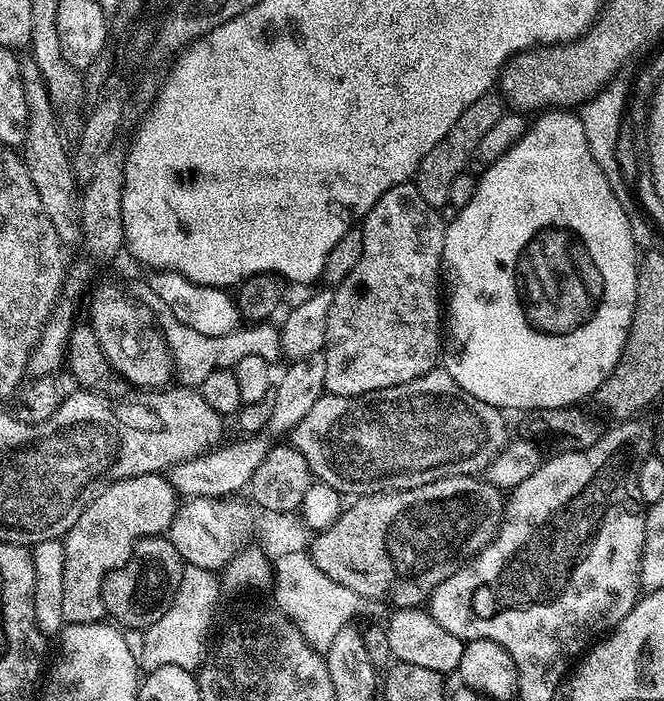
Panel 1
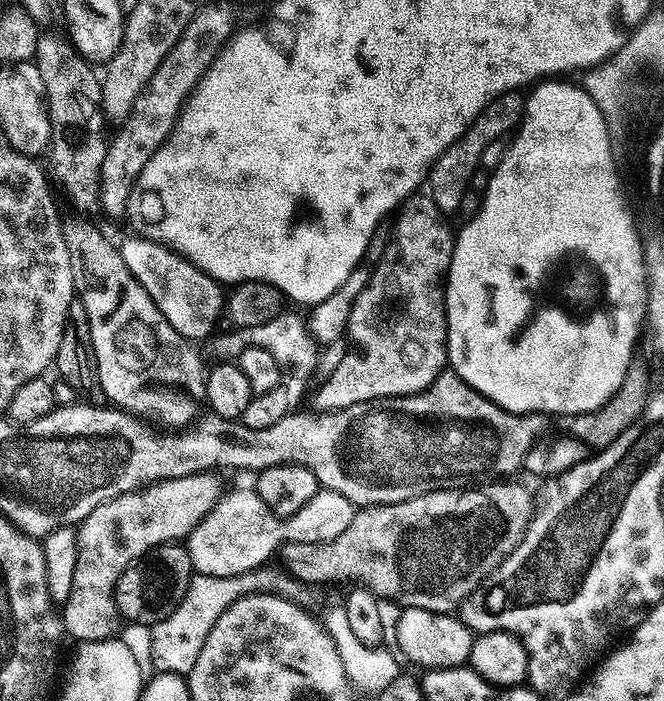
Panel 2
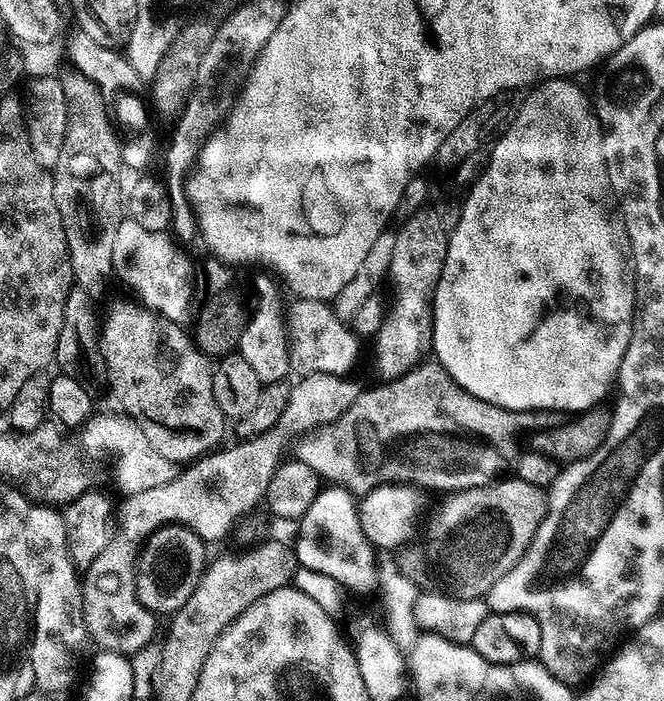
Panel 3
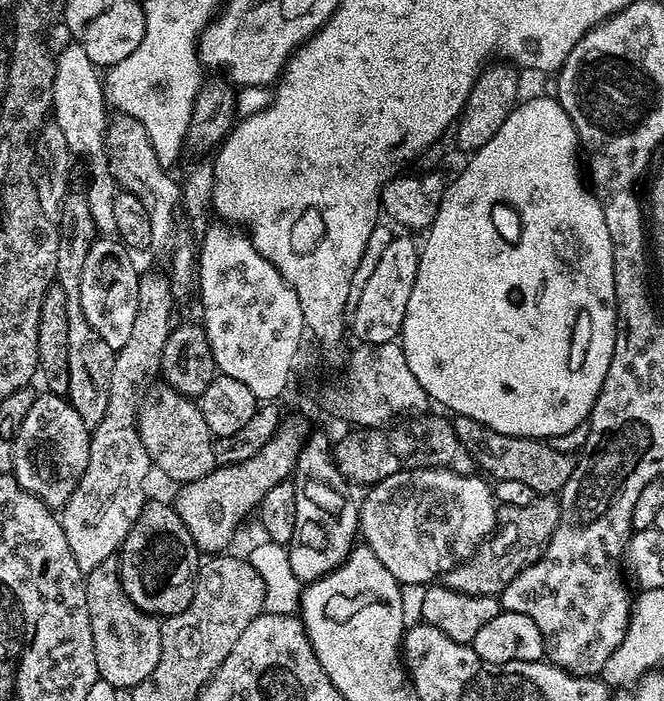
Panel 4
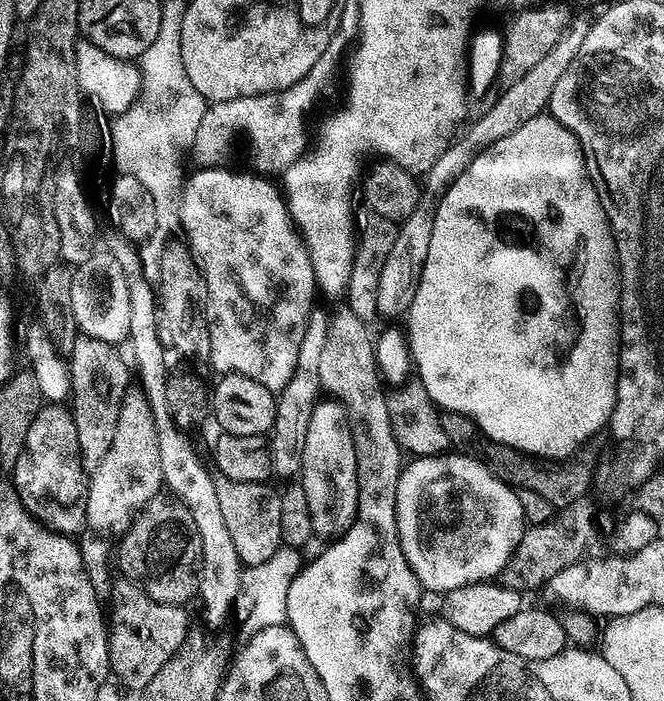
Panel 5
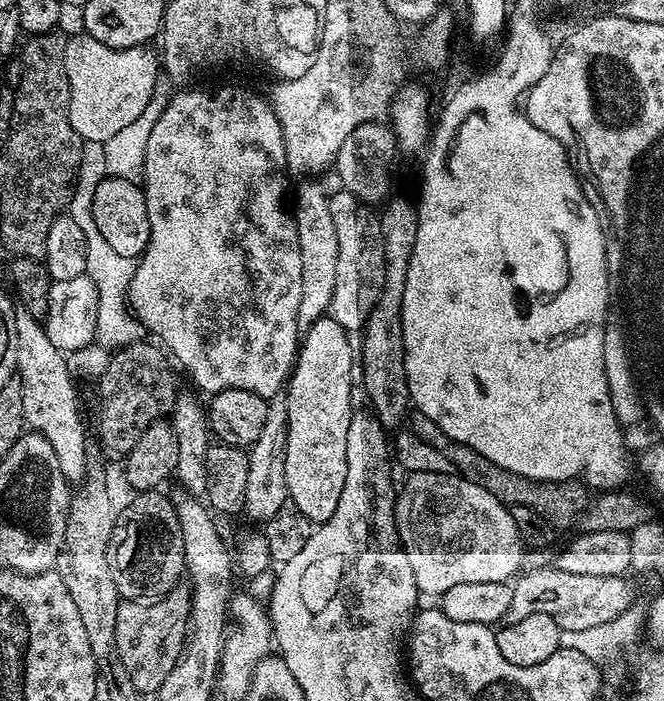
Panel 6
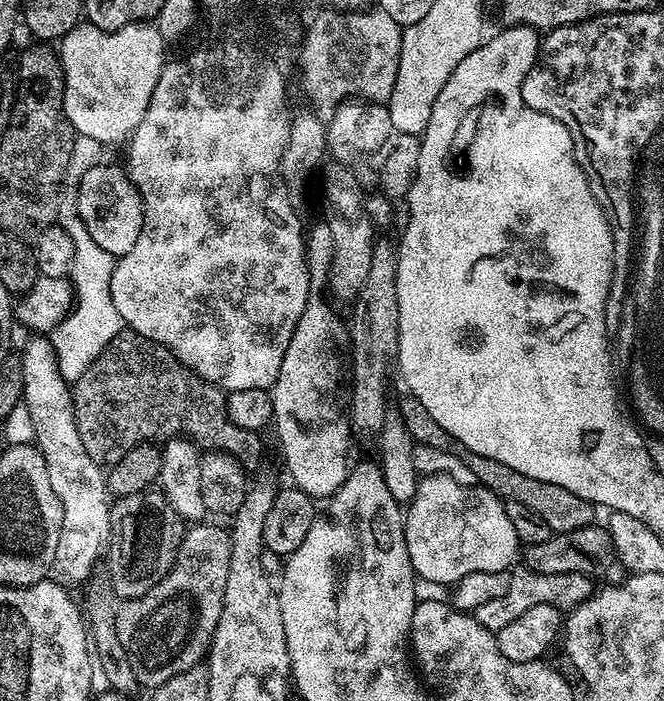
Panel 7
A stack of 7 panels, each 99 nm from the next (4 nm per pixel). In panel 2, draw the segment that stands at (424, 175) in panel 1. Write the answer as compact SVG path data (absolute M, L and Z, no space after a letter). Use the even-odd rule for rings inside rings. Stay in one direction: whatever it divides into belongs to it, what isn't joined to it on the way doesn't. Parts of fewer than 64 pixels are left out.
M519 91L504 92L476 115L476 120L454 143L433 162L426 177L426 192L445 214L456 212L464 200L464 191L468 188L468 179L472 171L478 168L482 158L482 150L490 146L490 142L507 137L519 125L524 114L525 97ZM509 131L509 132L508 132ZM508 132L508 133L507 133Z

